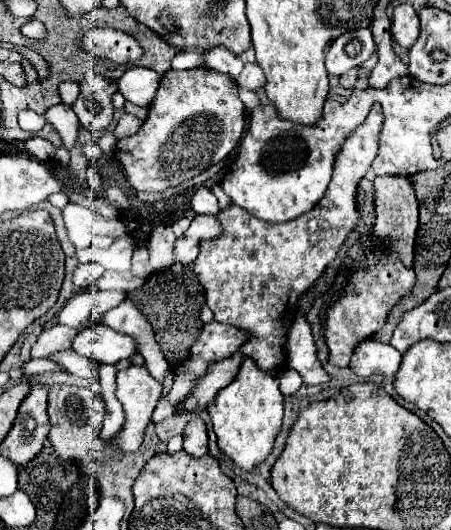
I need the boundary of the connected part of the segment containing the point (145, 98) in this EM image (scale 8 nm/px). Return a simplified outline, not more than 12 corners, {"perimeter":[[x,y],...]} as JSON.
{"perimeter":[[132,67],[117,80],[125,100],[149,108],[161,76]]}

